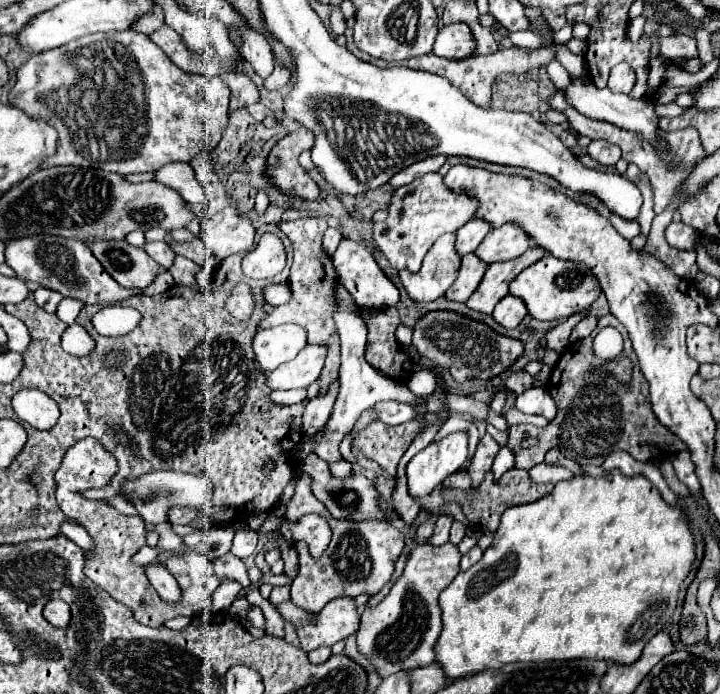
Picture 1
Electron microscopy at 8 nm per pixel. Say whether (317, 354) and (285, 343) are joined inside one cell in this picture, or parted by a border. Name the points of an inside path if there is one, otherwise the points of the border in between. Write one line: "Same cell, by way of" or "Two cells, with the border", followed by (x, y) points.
Two cells, with the border (267, 374), (276, 367), (294, 359), (308, 344)

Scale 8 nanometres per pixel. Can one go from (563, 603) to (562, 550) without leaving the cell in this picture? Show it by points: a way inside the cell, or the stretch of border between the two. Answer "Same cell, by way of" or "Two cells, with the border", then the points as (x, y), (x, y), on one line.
Same cell, by way of (557, 603)

